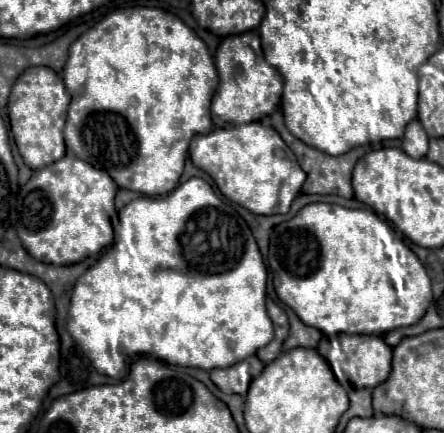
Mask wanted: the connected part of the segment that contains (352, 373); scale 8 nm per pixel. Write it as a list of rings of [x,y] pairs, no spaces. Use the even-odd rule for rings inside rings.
[[[348,335],[324,336],[318,344],[318,352],[330,365],[340,384],[352,384],[353,388],[370,388],[380,385],[388,379],[392,347],[384,343],[378,335]]]

